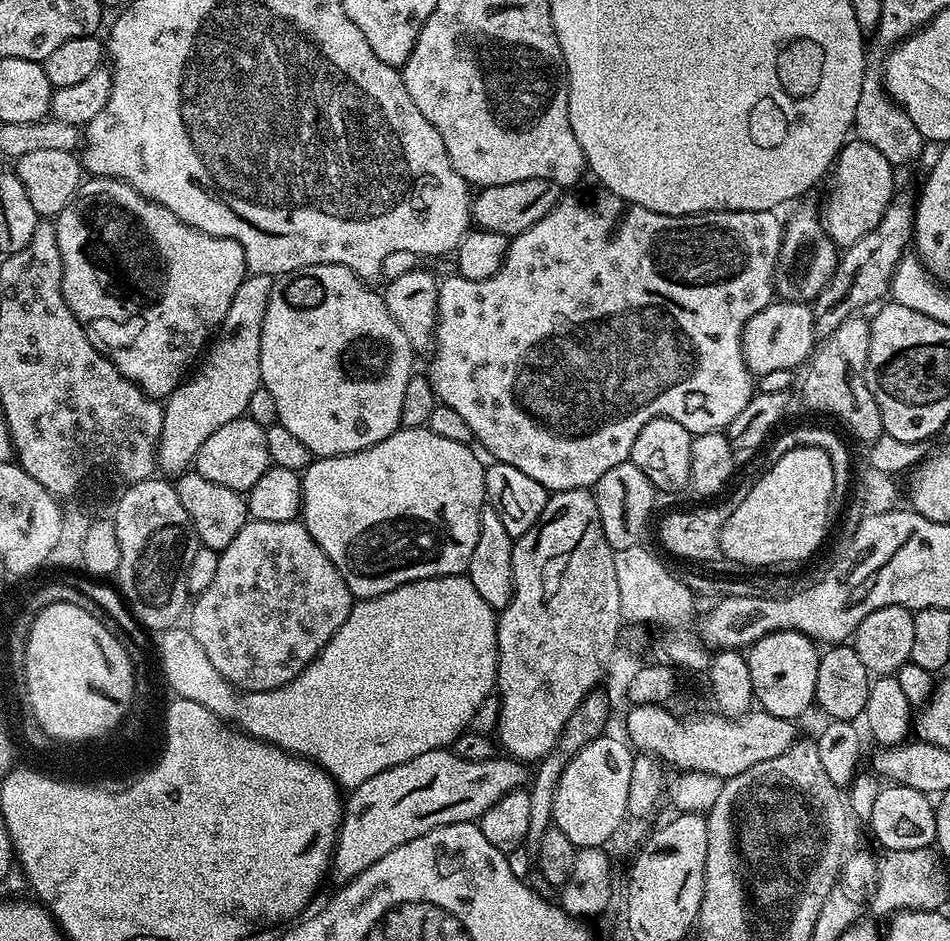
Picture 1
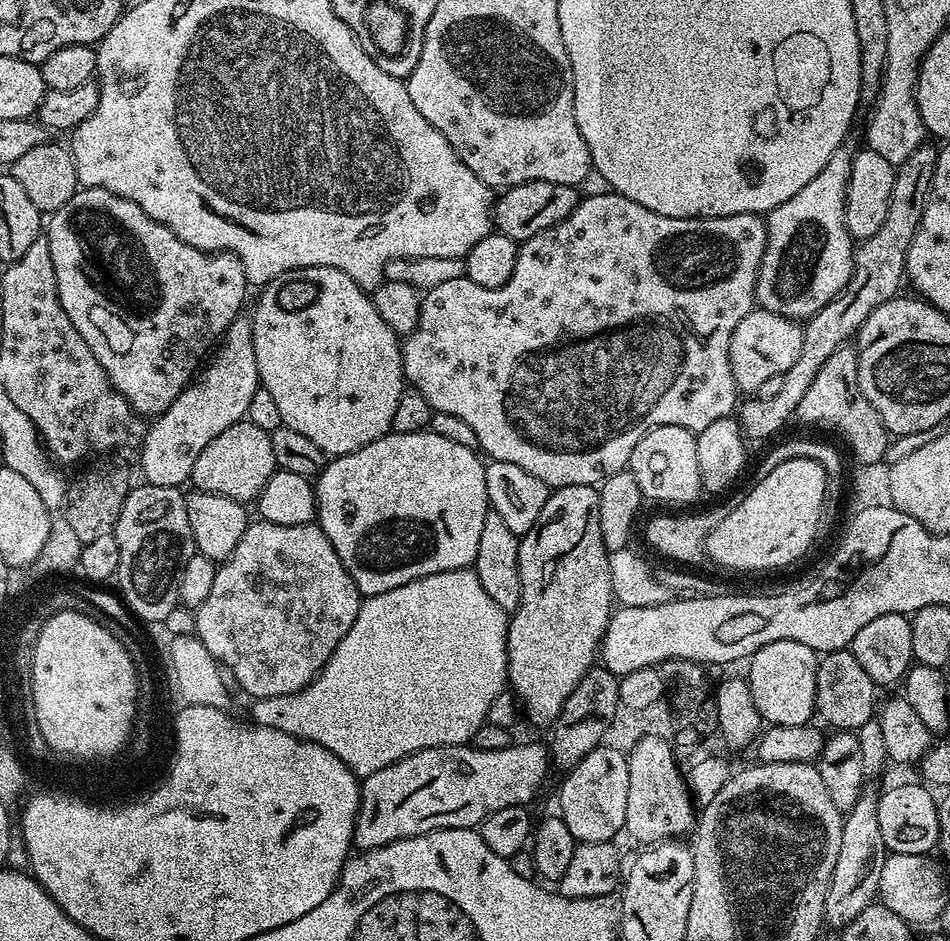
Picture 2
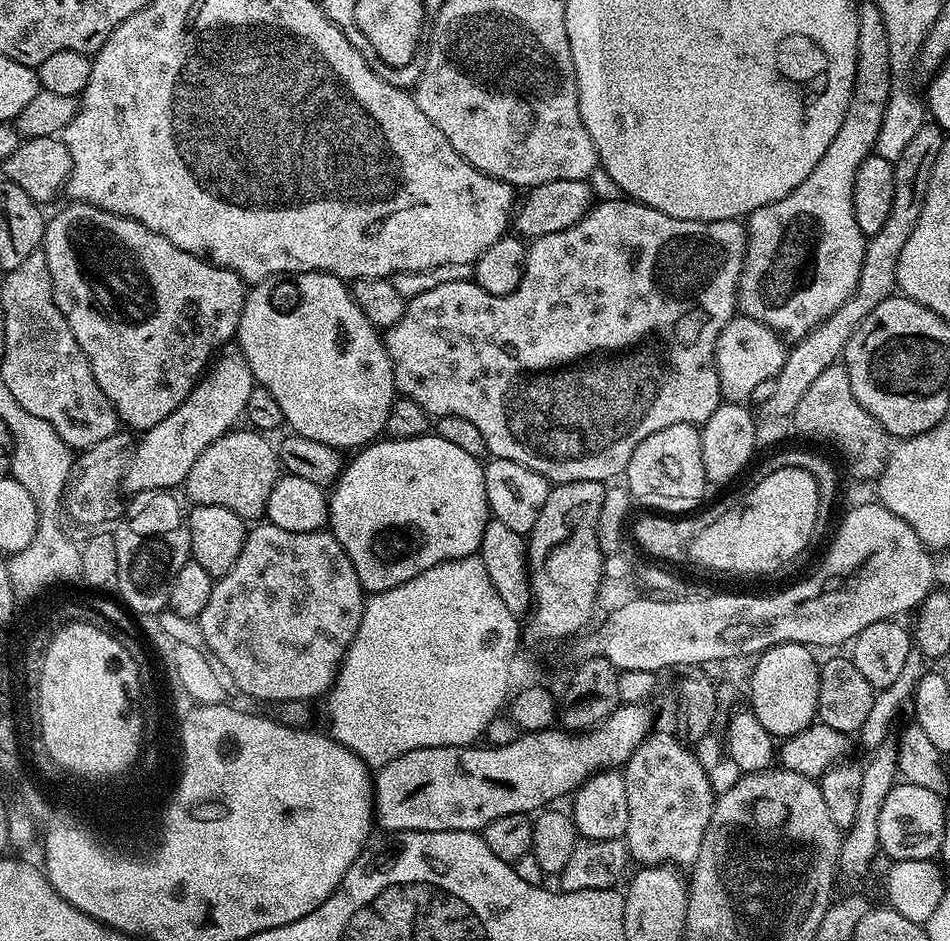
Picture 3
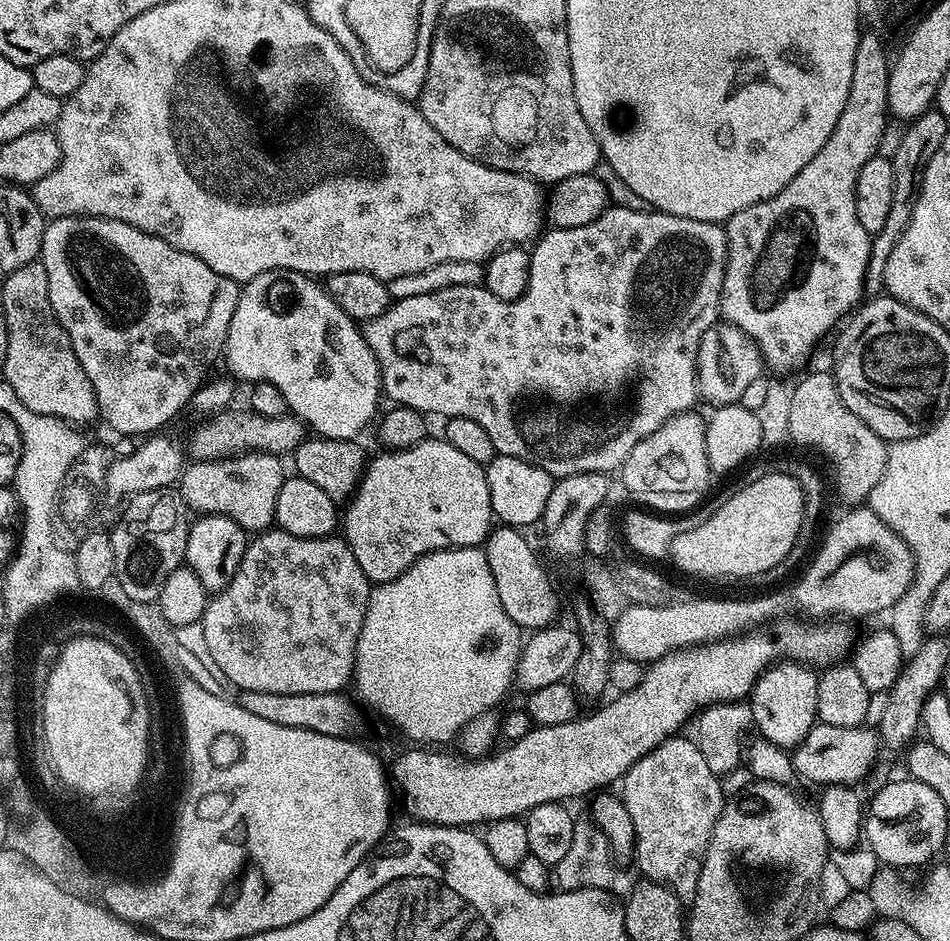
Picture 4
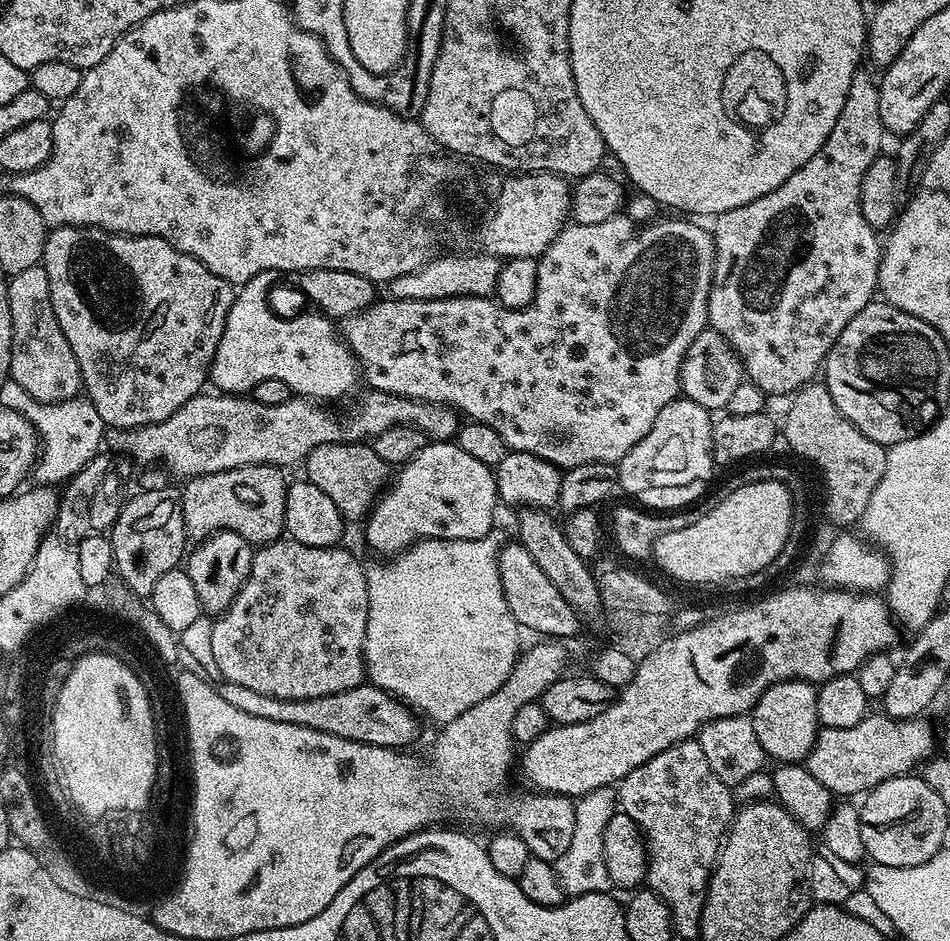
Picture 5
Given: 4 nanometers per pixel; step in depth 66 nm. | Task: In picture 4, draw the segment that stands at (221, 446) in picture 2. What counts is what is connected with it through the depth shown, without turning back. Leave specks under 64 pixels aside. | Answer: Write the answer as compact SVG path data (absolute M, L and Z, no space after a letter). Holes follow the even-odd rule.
M239 452L224 460L197 460L180 473L178 491L185 504L196 514L228 516L249 534L273 527L278 490L286 479L284 464L275 452Z

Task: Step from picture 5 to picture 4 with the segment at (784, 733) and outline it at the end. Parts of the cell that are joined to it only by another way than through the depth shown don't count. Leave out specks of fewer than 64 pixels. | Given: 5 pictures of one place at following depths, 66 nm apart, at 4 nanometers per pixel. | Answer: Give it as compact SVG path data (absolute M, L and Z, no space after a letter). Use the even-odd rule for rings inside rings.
M777 662L771 668L759 676L756 685L750 693L750 705L752 707L752 723L755 731L760 732L759 735L763 739L774 742L780 748L791 750L802 742L802 738L806 738L806 734L810 734L812 725L817 723L816 719L816 703L818 702L818 686L816 681L817 673L811 667L805 666L799 662Z

